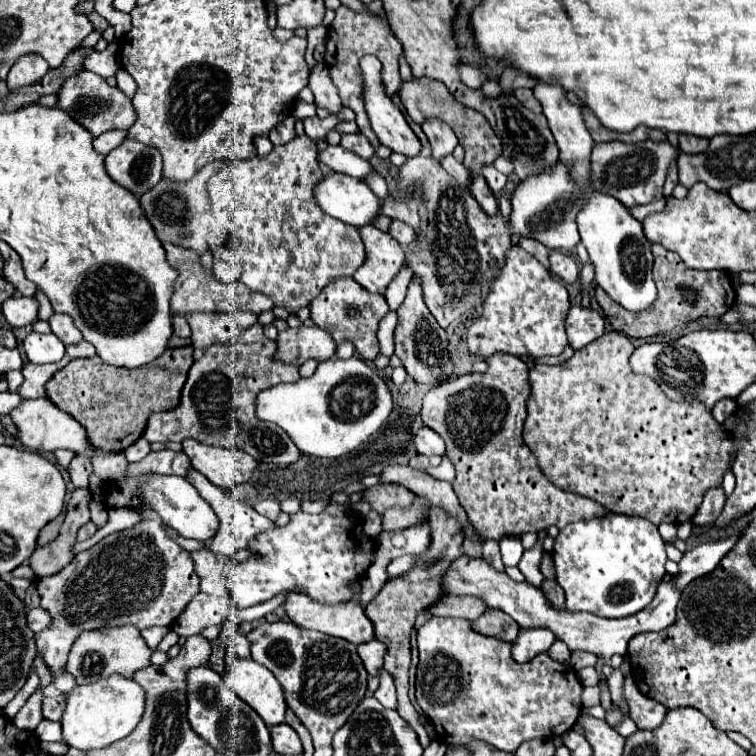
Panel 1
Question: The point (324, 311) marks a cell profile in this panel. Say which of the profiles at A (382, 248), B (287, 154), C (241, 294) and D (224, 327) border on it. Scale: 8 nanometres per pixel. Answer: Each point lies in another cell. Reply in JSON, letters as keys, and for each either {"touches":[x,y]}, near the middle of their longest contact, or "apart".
{"A":{"touches":[365,287]},"B":{"touches":[327,284]},"C":"apart","D":"apart"}

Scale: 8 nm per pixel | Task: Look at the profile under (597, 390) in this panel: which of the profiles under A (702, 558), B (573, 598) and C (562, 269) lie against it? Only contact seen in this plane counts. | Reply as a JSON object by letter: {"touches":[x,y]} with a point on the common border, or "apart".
{"A":"apart","B":{"touches":[635,515]},"C":"apart"}

